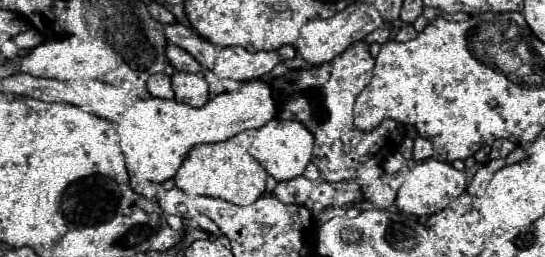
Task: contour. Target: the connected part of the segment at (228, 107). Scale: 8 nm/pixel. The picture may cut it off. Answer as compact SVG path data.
M253 80L241 84L241 88L235 92L223 92L213 96L201 108L153 96L135 100L123 112L117 124L117 134L129 172L135 174L139 180L165 182L175 176L181 162L185 160L185 154L193 146L229 140L231 136L247 128L259 128L273 118L275 118L275 102L271 98L269 86L261 80Z

